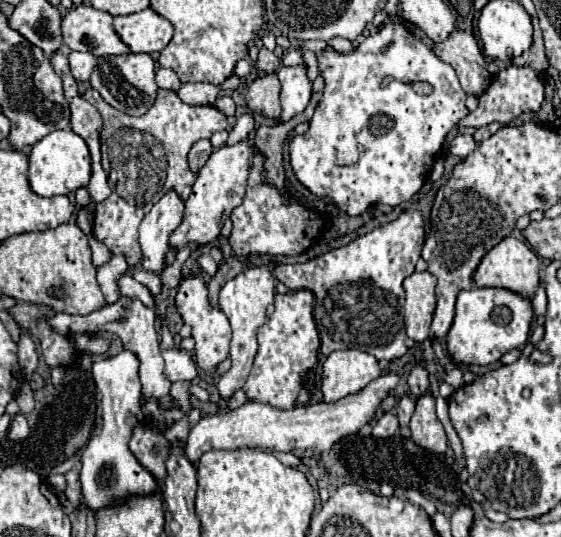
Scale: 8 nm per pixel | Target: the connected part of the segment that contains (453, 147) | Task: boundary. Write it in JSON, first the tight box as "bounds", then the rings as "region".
{"bounds":[449,135,477,157],"region":[[[457,135],[449,145],[449,151],[457,157],[467,157],[475,149],[477,149],[477,143],[475,143],[473,135]]]}

